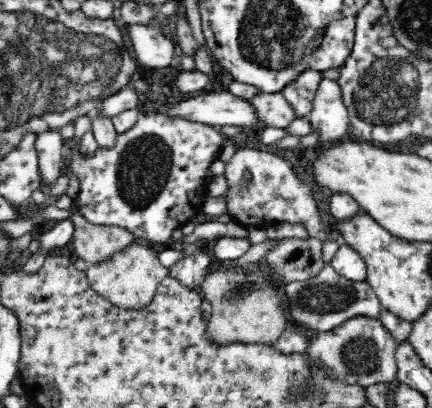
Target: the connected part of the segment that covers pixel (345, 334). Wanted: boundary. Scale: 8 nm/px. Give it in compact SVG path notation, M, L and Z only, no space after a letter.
M356 315L332 330L318 333L304 354L312 367L330 373L334 381L366 389L378 383L388 385L397 378L397 344L380 319Z

